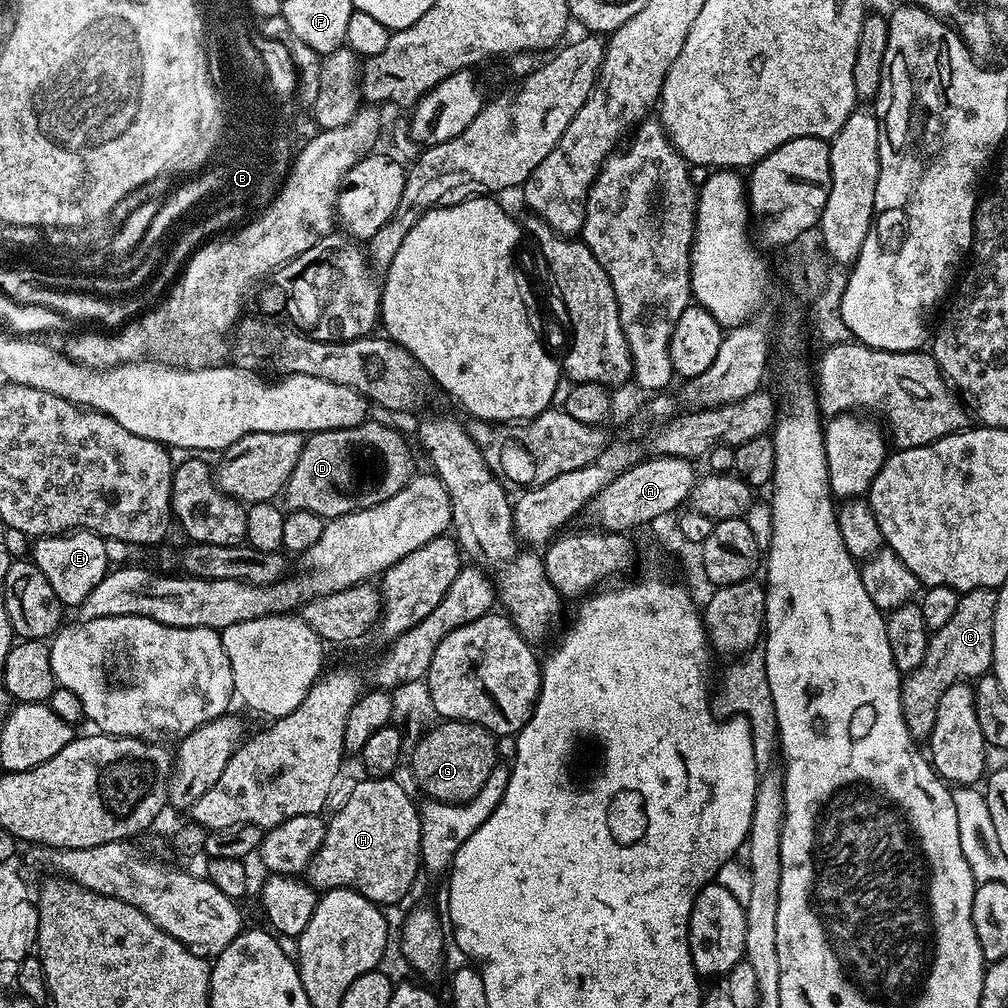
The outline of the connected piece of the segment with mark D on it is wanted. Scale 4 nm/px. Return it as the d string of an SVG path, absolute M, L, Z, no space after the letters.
M369 418L358 426L311 433L304 441L304 449L302 454L298 454L298 463L290 478L284 483L282 500L293 512L310 510L310 514L318 514L327 522L354 510L378 506L378 502L386 502L386 498L394 498L394 494L398 494L413 475L412 448L404 441L403 434L379 424L375 418Z

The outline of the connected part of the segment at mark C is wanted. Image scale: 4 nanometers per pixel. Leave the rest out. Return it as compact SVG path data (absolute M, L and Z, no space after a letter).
M973 588L969 592L964 592L958 602L958 607L954 609L954 615L946 621L946 626L935 629L928 637L928 645L926 646L926 658L922 658L922 666L918 666L914 671L907 673L903 677L900 685L900 697L902 698L902 710L906 718L906 726L910 730L912 739L917 742L927 741L928 735L934 730L934 718L938 718L938 702L942 698L942 694L946 694L946 690L950 690L950 686L954 686L957 682L972 682L977 678L985 675L991 669L992 655L994 654L994 610L996 609L996 594L995 588Z

